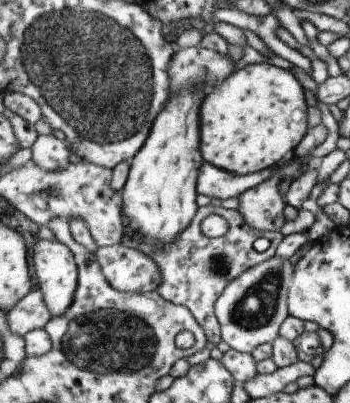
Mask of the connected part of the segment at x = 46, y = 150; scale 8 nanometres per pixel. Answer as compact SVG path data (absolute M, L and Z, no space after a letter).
M55 134L39 135L33 149L33 162L44 171L62 171L70 167L71 148L66 139L58 139Z

